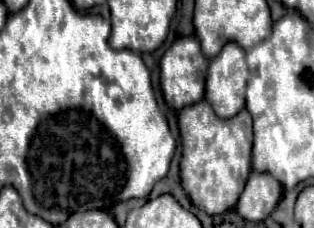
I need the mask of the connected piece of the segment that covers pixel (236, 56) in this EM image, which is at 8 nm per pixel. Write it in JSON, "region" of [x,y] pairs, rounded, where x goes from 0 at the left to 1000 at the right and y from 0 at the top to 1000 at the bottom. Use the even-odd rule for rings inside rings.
{"region":[[[732,180],[682,259],[669,259],[650,434],[694,513],[745,513],[764,478],[783,474],[790,355],[796,303],[783,276],[783,219]]]}

